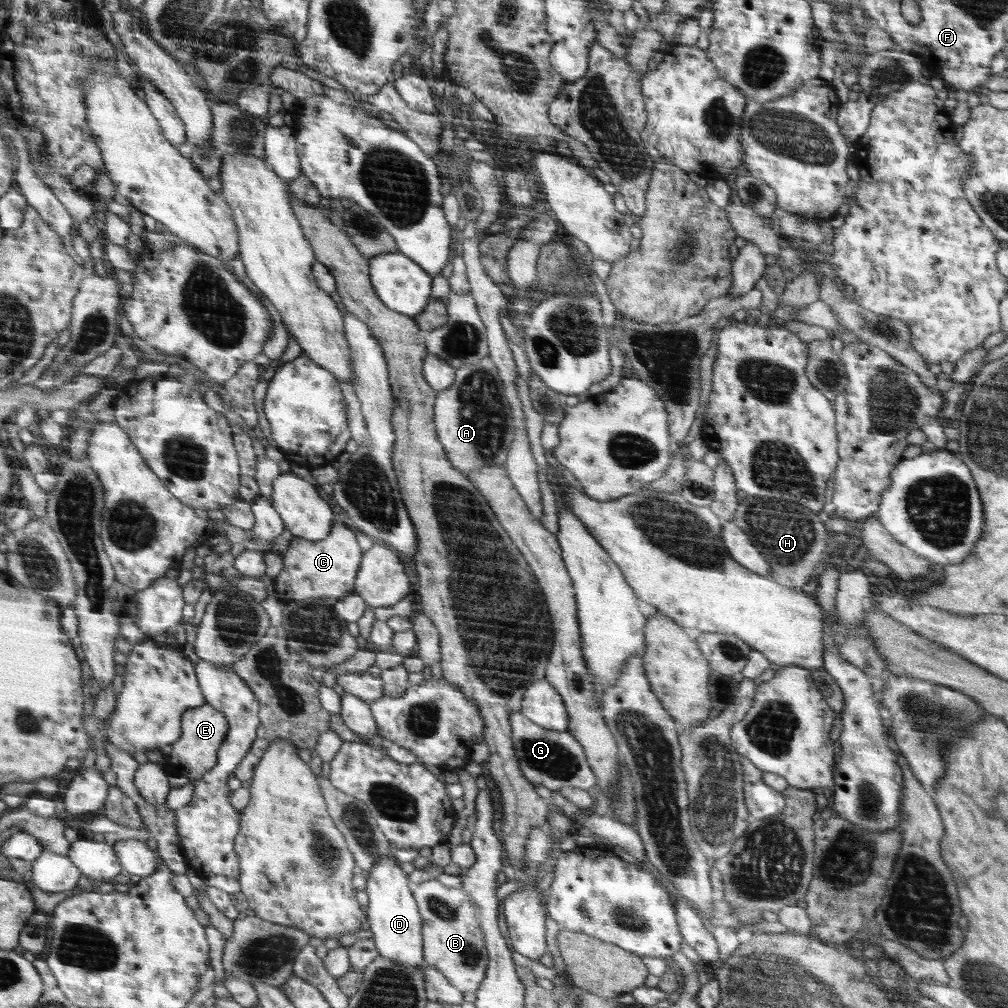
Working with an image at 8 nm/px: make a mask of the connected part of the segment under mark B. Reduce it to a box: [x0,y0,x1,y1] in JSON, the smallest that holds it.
[413,879,487,993]

